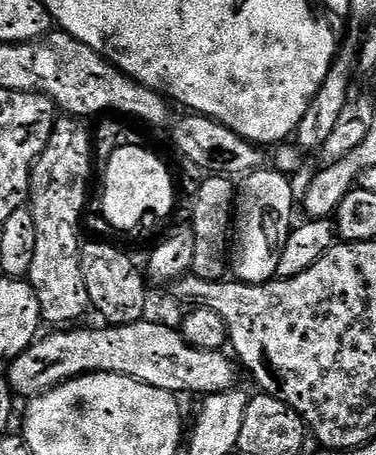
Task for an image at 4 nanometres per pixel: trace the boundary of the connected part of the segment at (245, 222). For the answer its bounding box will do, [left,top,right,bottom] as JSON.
[229,168,297,286]

